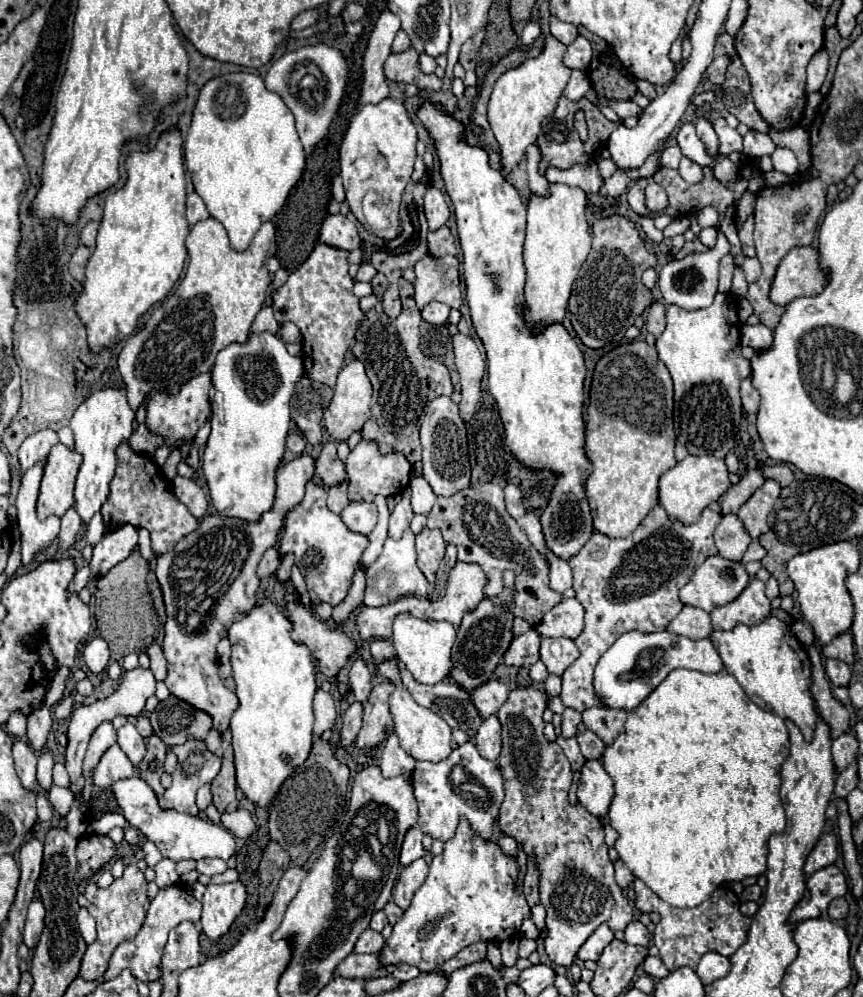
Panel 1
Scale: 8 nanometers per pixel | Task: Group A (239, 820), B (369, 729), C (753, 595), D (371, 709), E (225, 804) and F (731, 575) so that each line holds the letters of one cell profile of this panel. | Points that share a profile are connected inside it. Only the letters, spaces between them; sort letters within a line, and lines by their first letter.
A
B D
C
E
F

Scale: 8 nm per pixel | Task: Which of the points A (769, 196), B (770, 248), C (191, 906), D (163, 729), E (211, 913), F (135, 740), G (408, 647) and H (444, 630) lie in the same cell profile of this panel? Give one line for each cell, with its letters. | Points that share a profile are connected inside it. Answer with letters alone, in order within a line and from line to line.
A B
C
D
E
F
G H

